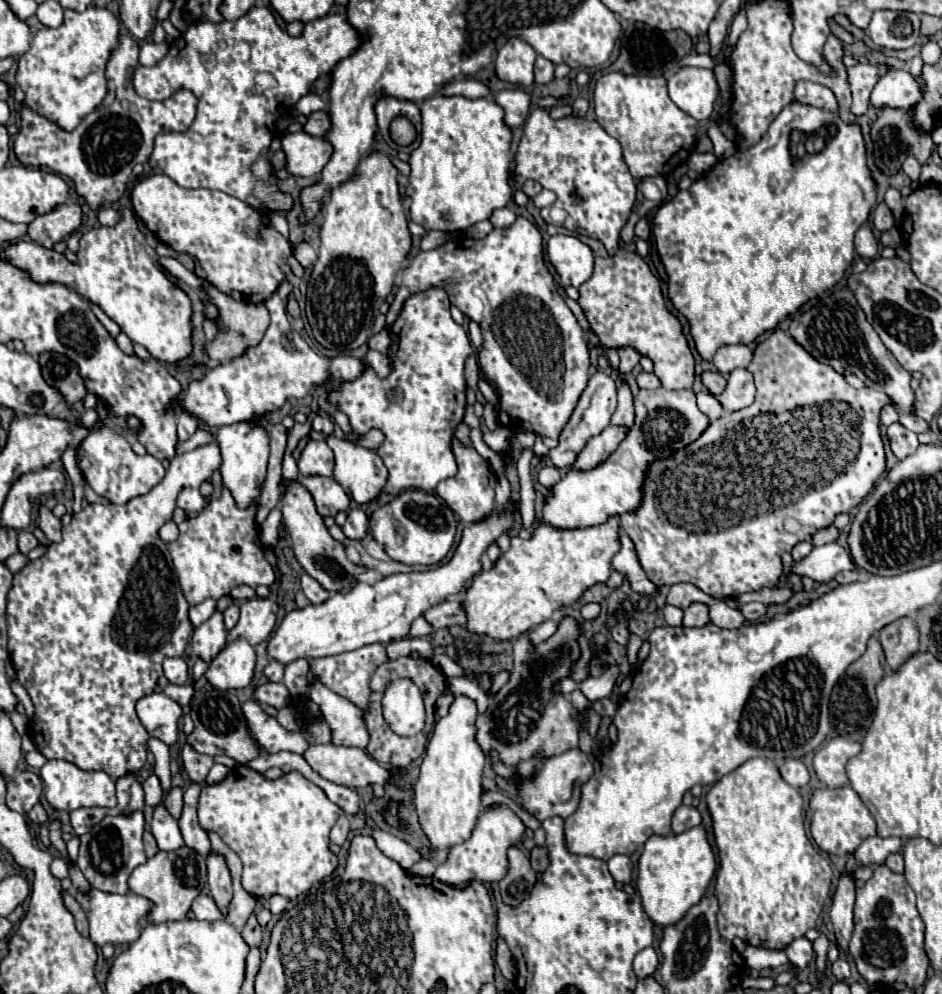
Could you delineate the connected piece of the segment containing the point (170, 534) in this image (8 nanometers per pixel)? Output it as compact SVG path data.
M166 521L166 523L162 525L162 529L160 529L160 539L162 539L164 543L170 543L170 541L178 539L178 527L176 527L174 521Z

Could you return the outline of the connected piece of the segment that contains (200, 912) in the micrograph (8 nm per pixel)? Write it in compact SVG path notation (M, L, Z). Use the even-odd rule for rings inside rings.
M200 893L194 903L192 903L192 911L196 915L196 919L208 919L208 921L216 921L222 919L222 913L218 911L218 905L214 903L214 899L210 895Z

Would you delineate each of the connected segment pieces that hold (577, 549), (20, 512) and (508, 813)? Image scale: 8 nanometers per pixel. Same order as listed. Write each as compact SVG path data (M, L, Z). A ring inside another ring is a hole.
M610 517L606 523L596 527L586 527L580 531L562 531L554 529L550 525L540 525L532 539L510 539L510 549L500 555L498 563L480 575L472 579L472 585L466 591L464 609L468 615L468 631L478 635L490 635L500 641L506 641L510 637L520 637L532 627L548 621L562 605L572 605L578 601L578 597L592 585L604 583L612 573L612 557L620 549L620 525L616 517Z
M44 467L40 471L26 473L16 479L12 485L4 509L2 509L2 525L22 531L30 523L30 511L34 501L45 494L55 494L64 491L66 477L62 471Z
M508 805L488 807L478 817L478 823L476 823L470 839L466 839L462 845L450 847L446 861L442 865L438 865L434 877L440 879L442 883L448 883L448 885L458 885L458 883L464 883L470 879L476 879L482 883L500 881L508 871L506 851L512 845L518 845L522 841L524 831L526 831L526 825L520 821L520 817Z

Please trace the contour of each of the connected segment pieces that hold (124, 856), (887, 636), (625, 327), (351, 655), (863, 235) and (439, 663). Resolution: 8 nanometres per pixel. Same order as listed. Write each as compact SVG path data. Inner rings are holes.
M134 811L130 815L106 815L98 825L94 825L86 835L80 837L80 855L76 863L94 889L118 895L128 893L130 873L134 871L134 867L147 861L142 845L142 833L144 815L142 811Z
M902 617L890 625L886 625L880 633L878 639L882 643L882 649L886 653L886 663L890 671L896 671L910 655L918 651L918 629L916 621Z
M620 249L614 257L596 257L592 277L578 291L578 305L590 323L590 331L600 341L598 349L632 347L654 361L654 373L664 389L692 387L694 357L682 333L682 323L668 311L656 275L636 251Z
M372 643L366 647L360 647L356 651L348 651L348 653L340 653L340 655L332 655L332 657L320 657L320 659L312 659L310 661L310 681L314 677L320 677L322 683L332 689L334 693L350 699L354 705L366 709L368 705L368 695L370 695L370 677L372 677L372 665L382 665L386 663L386 647L382 643Z
M862 225L858 229L854 245L856 245L856 253L862 259L872 259L878 253L878 241L876 241L876 237L874 237L874 233L872 233L872 229L868 225Z
M434 655L432 663L434 663L446 677L462 677L462 675L464 675L462 667L460 667L456 661L448 659L446 655Z

